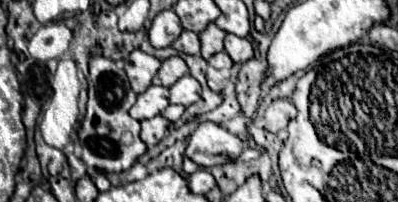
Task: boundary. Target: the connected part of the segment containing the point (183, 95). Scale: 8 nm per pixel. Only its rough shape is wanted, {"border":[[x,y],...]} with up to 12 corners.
{"border":[[184,75],[170,87],[170,103],[200,99],[200,83]]}

